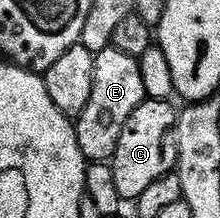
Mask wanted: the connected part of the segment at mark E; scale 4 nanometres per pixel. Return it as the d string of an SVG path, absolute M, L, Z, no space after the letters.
M112 44L94 54L92 92L88 95L84 111L80 111L80 115L72 121L76 143L80 143L80 151L86 156L87 162L109 162L116 151L116 142L120 140L120 131L124 131L124 123L128 123L128 115L132 115L132 111L136 111L136 107L140 107L146 98L138 58L125 51L116 51Z

